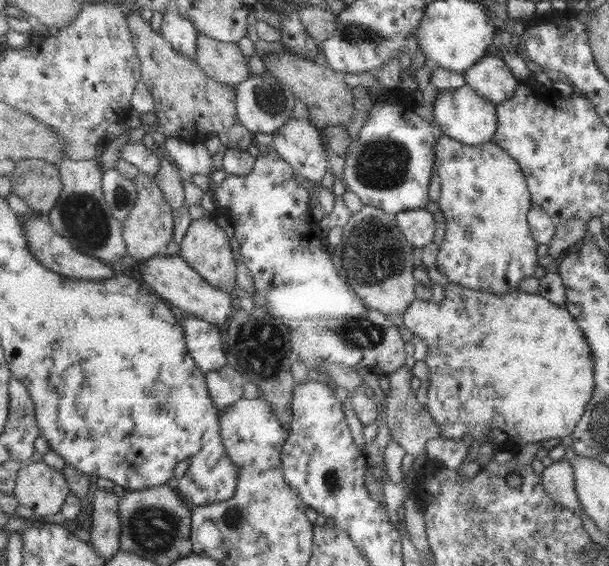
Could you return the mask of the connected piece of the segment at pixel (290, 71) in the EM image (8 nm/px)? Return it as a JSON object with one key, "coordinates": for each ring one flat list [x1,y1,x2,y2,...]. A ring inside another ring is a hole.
{"coordinates":[[280,48,266,54,265,61,273,77,289,85,295,97,307,105,309,121,319,129,325,130,327,126,346,128,354,119,356,111,352,87,343,81,342,75,335,73,325,62,307,59]]}

